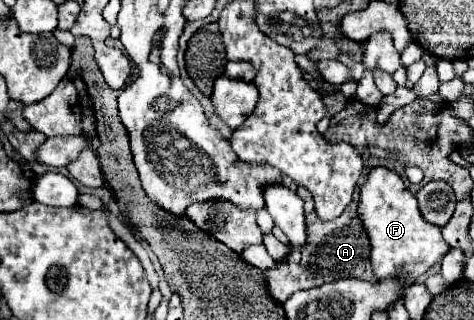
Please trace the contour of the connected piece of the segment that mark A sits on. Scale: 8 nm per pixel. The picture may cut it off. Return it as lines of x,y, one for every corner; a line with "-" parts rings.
298,186
296,192
304,200
304,208
306,208
306,232
308,232
306,246
302,250
292,246
290,258
286,258
286,262
278,262
274,270
264,270
270,298
274,296
274,302
282,302
282,304
298,290
310,290
310,288
316,288
316,286
322,286
326,282
334,282
340,278
360,278
364,274
364,266
370,256
368,236
356,216
358,196
352,198
352,202
346,206
340,218
322,222
314,212
310,192
302,186

